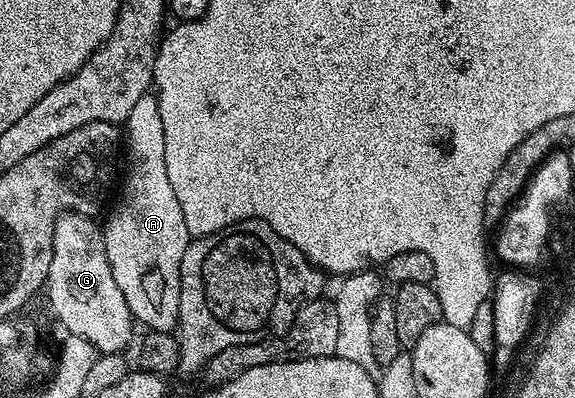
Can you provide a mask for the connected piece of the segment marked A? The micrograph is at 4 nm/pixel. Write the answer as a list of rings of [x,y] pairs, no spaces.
[[[152,93],[138,97],[134,109],[130,109],[130,117],[126,117],[122,125],[122,143],[126,151],[128,147],[128,180],[120,191],[120,200],[117,201],[108,224],[105,222],[102,227],[106,257],[110,261],[114,281],[118,281],[118,289],[122,289],[122,297],[126,297],[126,305],[130,305],[133,320],[137,324],[145,323],[148,331],[172,331],[177,326],[180,262],[182,253],[186,253],[190,242],[186,217],[182,217],[182,207],[178,205],[174,185],[170,185],[170,177],[166,177],[165,141],[166,133],[162,133],[159,98]]]

